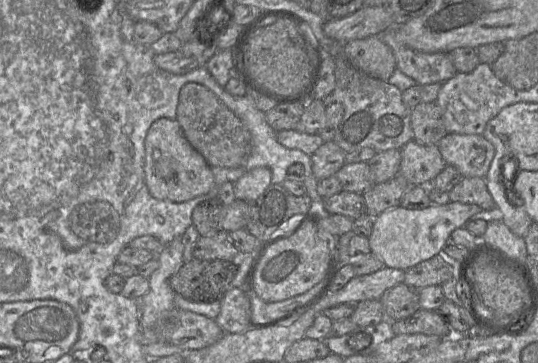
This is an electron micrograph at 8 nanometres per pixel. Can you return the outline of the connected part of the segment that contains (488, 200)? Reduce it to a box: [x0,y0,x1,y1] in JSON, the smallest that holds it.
[448,177,495,210]

